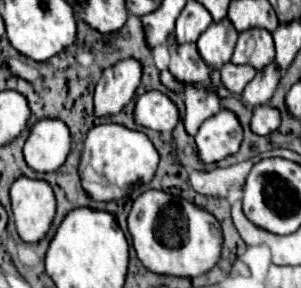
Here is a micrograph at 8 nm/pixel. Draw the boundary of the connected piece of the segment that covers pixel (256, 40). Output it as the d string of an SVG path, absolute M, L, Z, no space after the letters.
M246 30L238 36L238 44L234 48L232 62L234 64L248 64L254 70L264 70L274 60L274 42L272 34L266 30Z

